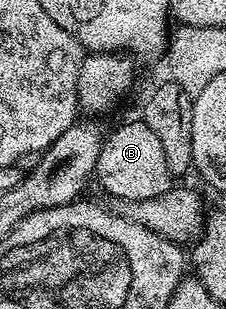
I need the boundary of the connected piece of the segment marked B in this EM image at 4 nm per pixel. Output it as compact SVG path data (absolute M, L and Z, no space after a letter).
M135 121L122 123L110 136L107 134L100 149L96 183L108 194L115 195L115 200L128 203L155 199L171 190L172 176L156 133L152 133L146 123Z

